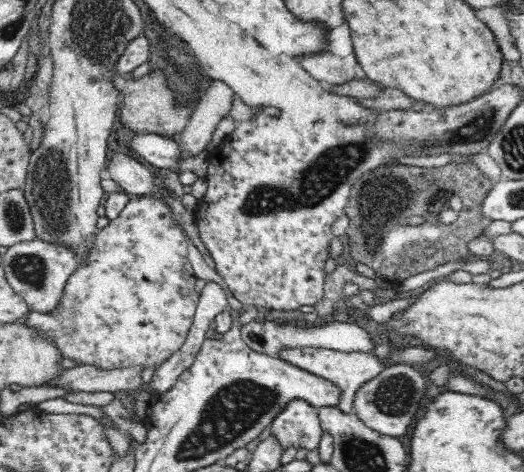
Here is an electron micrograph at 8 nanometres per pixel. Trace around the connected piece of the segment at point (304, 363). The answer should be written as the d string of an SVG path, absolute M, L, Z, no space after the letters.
M294 348L286 350L282 355L278 355L284 361L301 367L318 377L322 377L338 386L340 395L338 395L338 407L346 413L354 413L354 406L352 406L354 395L362 383L370 381L373 377L376 377L380 371L384 369L384 366L380 364L378 357L374 354L366 354L360 352L344 353L334 350L326 350L320 348Z

